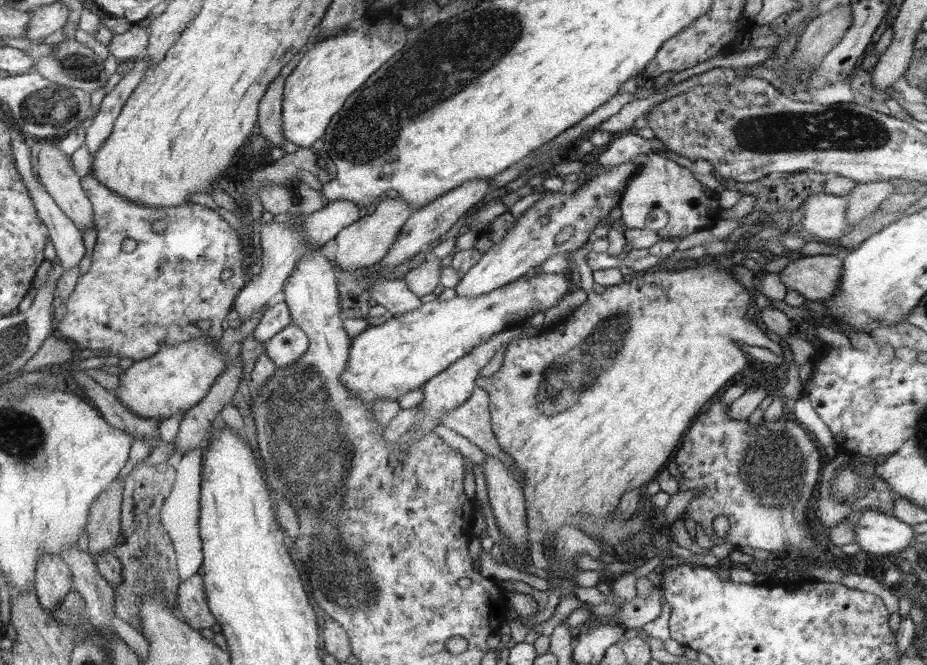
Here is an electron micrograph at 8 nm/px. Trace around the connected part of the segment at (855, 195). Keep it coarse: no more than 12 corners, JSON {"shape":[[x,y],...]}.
{"shape":[[892,181],[856,183],[848,194],[850,227],[888,200]]}

